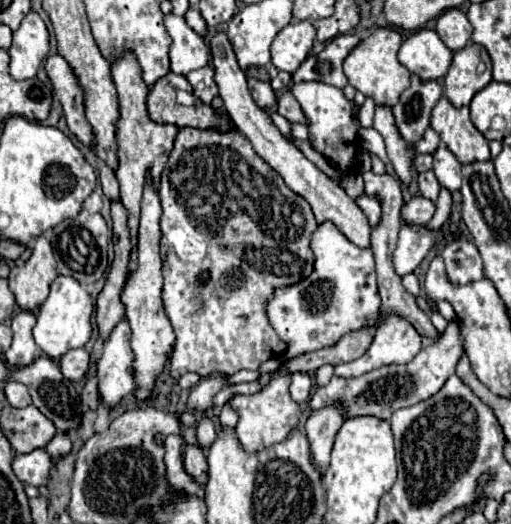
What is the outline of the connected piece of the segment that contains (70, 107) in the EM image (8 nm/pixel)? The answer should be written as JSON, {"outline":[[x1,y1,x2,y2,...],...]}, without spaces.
{"outline":[[51,55,45,63,45,71,53,83,55,95,59,97,67,127,69,131,87,147,93,145,95,135,93,127,89,125,85,117,85,97,83,97,83,87,79,85,79,79,73,73,73,67,61,57,61,55]]}

